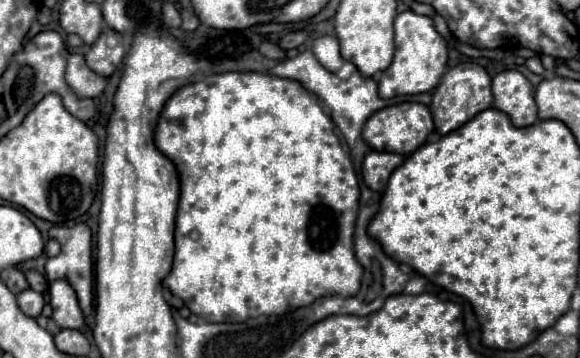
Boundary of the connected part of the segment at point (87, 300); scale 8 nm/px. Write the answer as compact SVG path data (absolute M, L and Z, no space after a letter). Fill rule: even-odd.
M75 224L75 226L53 226L49 230L49 236L55 238L61 244L61 252L55 258L49 258L45 264L47 280L67 280L71 288L75 288L79 306L85 316L93 312L93 258L91 258L91 236L87 224ZM89 266L91 266L91 278L89 278Z

